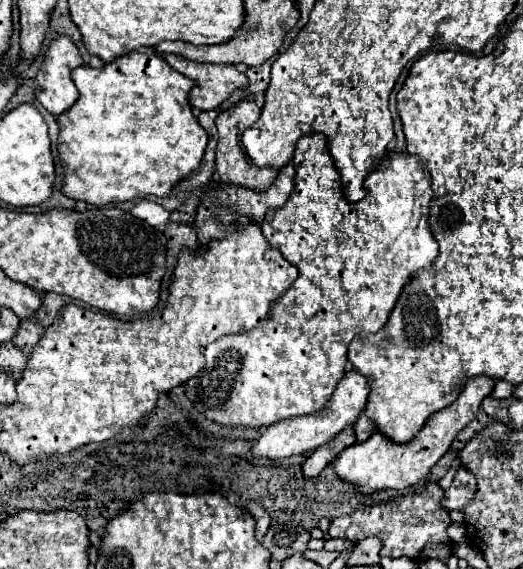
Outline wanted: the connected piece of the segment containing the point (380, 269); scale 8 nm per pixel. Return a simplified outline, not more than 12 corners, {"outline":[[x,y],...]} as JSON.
{"outline":[[320,134],[260,228],[298,278],[202,348],[226,428],[320,412],[358,330],[430,268],[430,172],[394,154],[344,200]]}

